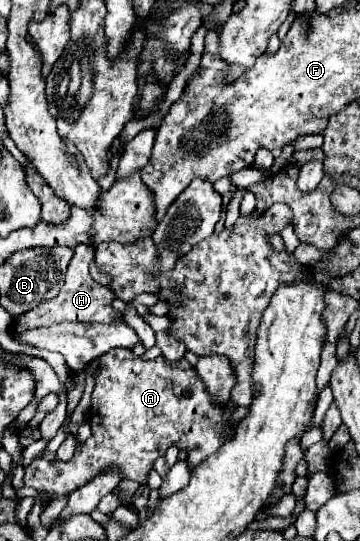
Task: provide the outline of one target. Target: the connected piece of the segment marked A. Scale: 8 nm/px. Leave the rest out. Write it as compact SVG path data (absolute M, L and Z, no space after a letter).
M115 349L99 357L91 401L93 435L77 445L73 459L67 463L45 455L35 457L25 467L25 485L43 489L53 499L73 493L107 467L117 467L131 481L147 483L155 459L165 455L171 445L189 452L186 460L194 470L235 433L231 413L237 405L231 401L215 403L191 367L187 373L163 357L147 361L135 357L129 349Z

